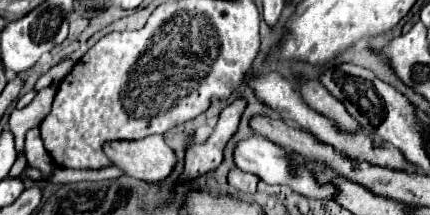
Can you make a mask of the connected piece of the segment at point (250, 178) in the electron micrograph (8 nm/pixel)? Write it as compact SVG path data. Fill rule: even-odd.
M237 167L229 173L229 185L239 189L239 191L245 191L245 193L255 193L255 187L259 183L259 177L257 175L251 175L251 173L245 173L245 171L239 171Z

